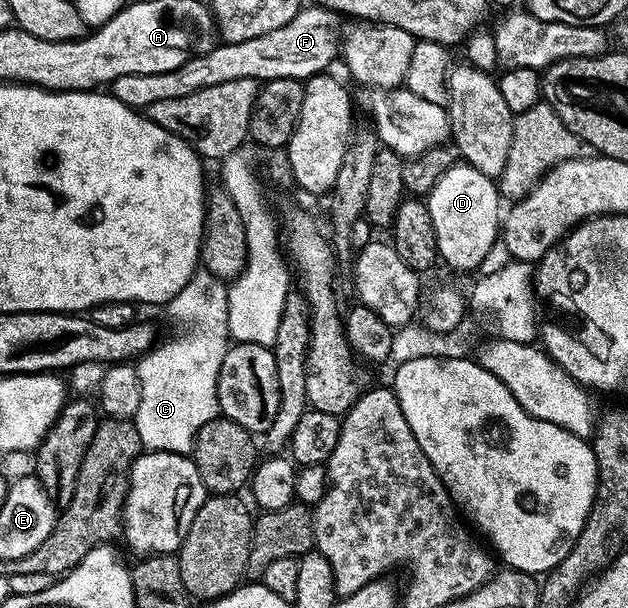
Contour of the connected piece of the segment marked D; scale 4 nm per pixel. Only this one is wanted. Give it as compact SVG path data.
M460 161L447 171L438 172L435 183L425 196L425 202L433 221L438 258L459 271L479 267L497 243L501 196L496 180Z

